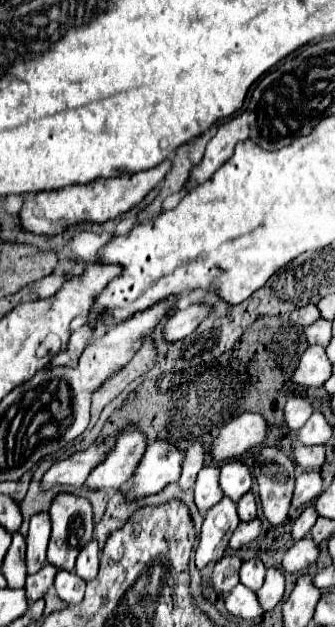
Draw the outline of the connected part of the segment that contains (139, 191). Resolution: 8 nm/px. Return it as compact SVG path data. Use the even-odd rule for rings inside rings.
M171 159L163 161L159 167L153 167L151 171L141 171L139 175L119 175L113 179L97 179L91 183L91 187L65 187L63 191L49 191L43 195L33 195L25 199L21 211L19 211L19 227L37 235L59 235L71 225L81 223L105 223L109 219L115 219L117 215L127 213L137 203L143 201L143 197L167 175L171 169Z

